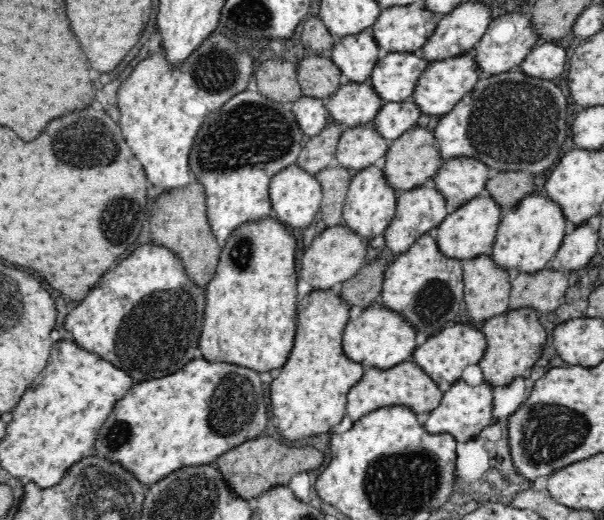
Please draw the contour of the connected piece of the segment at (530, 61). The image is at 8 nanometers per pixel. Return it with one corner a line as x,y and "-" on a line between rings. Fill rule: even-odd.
544,42
535,46
520,65
524,74
548,80
559,77
566,67
567,52
556,44

